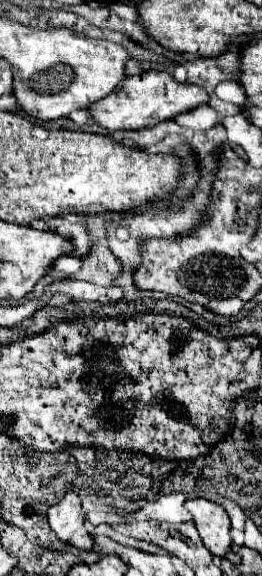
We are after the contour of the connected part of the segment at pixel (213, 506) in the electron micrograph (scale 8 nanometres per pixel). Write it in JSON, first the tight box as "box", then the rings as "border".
{"box":[186,498,230,558],"border":[[[192,498],[186,500],[186,510],[192,514],[196,530],[200,532],[200,538],[204,542],[204,546],[224,558],[230,552],[230,518],[226,514],[226,510],[210,500],[204,498]]]}

